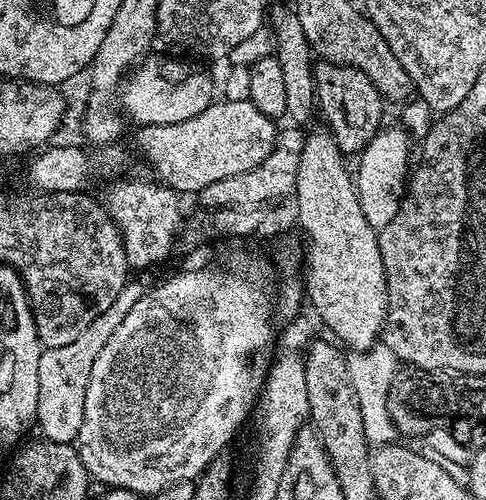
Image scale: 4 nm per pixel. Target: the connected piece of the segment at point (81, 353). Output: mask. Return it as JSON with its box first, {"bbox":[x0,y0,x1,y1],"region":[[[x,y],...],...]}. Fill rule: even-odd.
{"bbox":[35,279,145,445],"region":[[[135,279],[128,280],[121,295],[113,299],[113,307],[97,315],[97,319],[93,319],[93,323],[89,323],[89,327],[85,327],[85,331],[81,331],[77,339],[73,339],[73,343],[65,343],[65,347],[44,348],[40,352],[37,367],[35,420],[37,429],[43,432],[40,434],[46,440],[70,445],[78,438],[81,431],[81,419],[85,419],[85,391],[89,387],[89,375],[93,371],[93,363],[97,363],[97,355],[101,355],[105,343],[109,343],[109,335],[113,335],[121,319],[129,315],[129,307],[133,307],[133,303],[137,303],[137,299],[141,299],[144,292],[145,285]]]}

